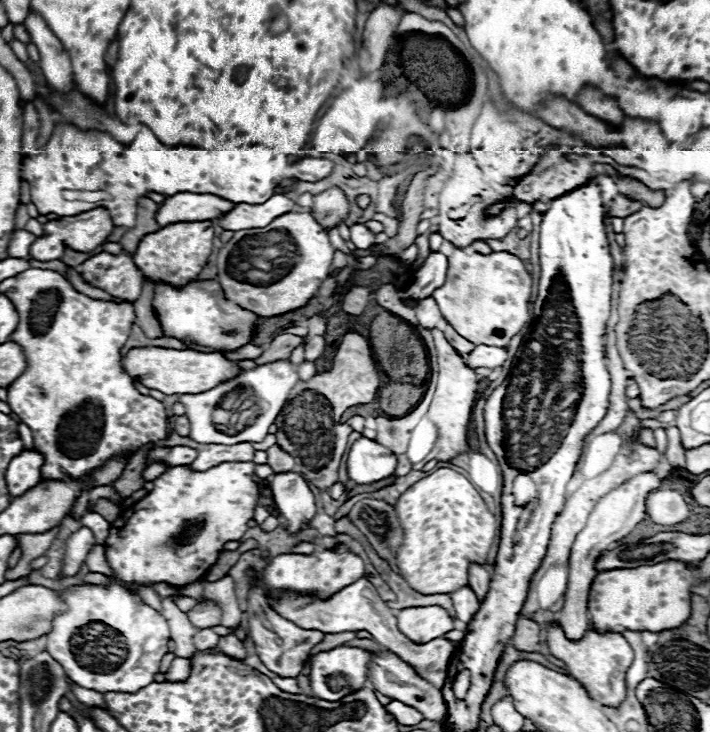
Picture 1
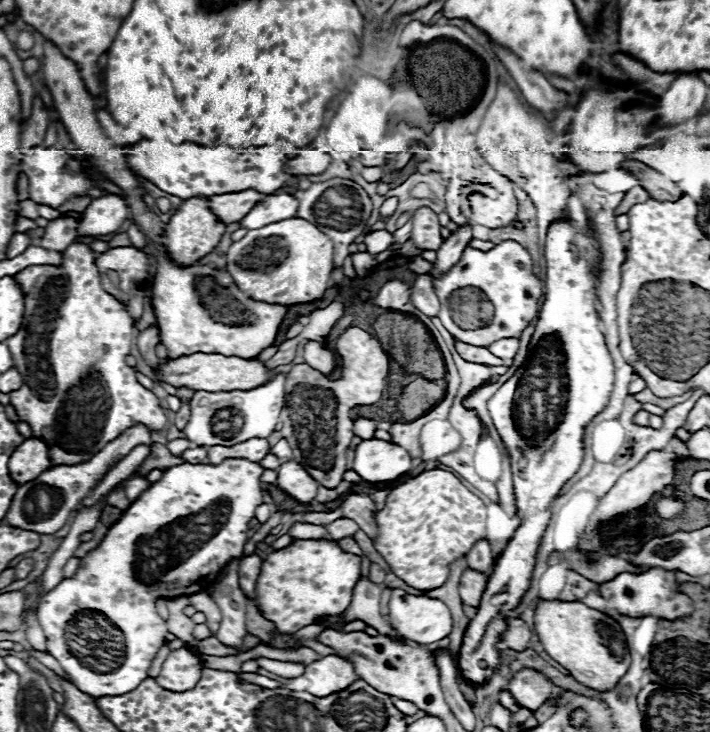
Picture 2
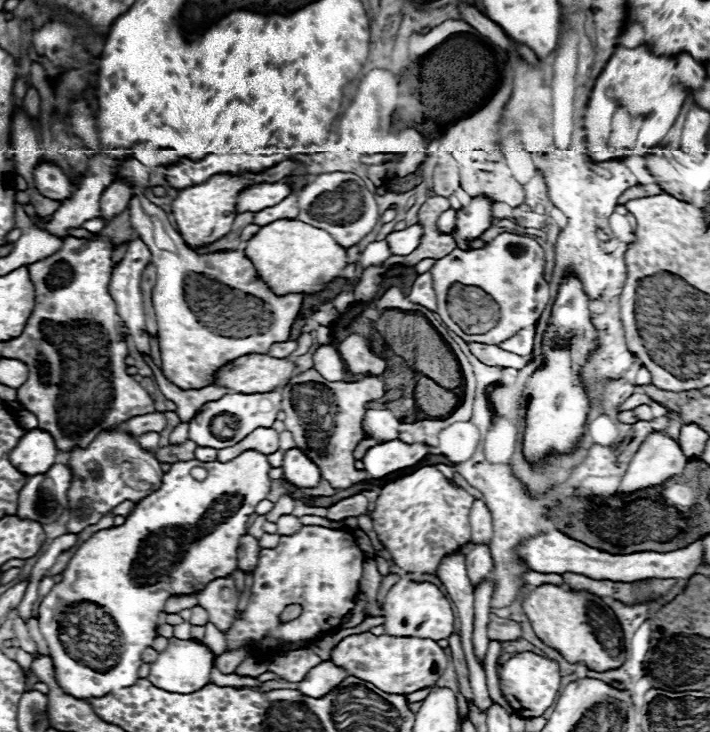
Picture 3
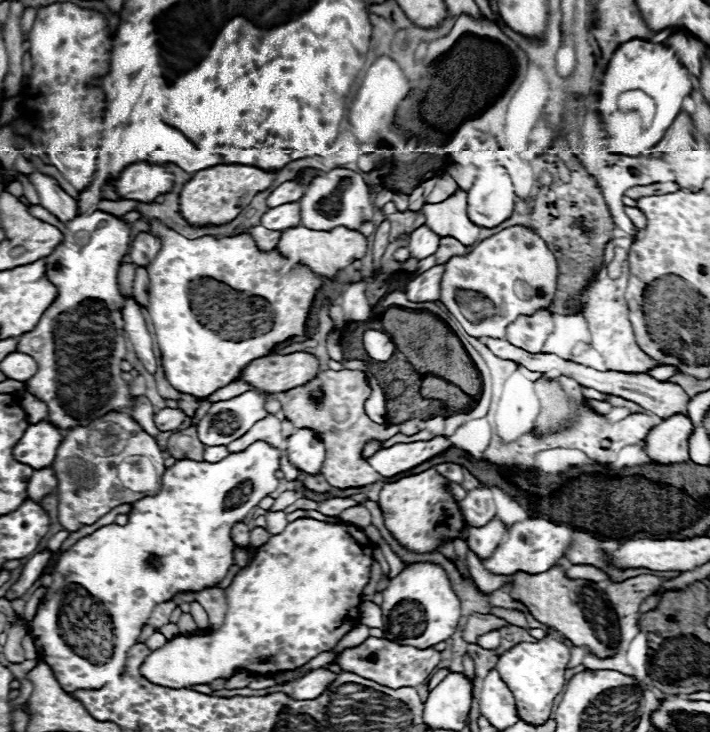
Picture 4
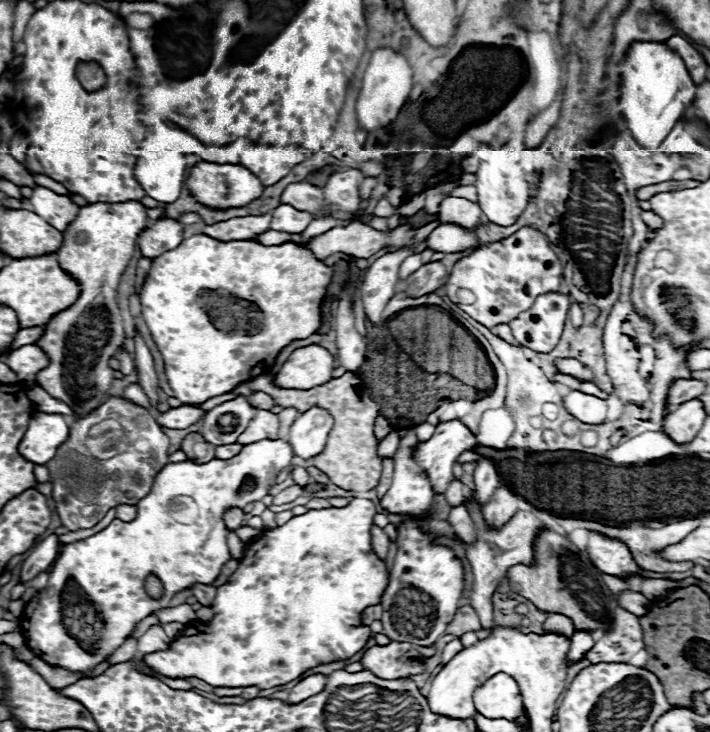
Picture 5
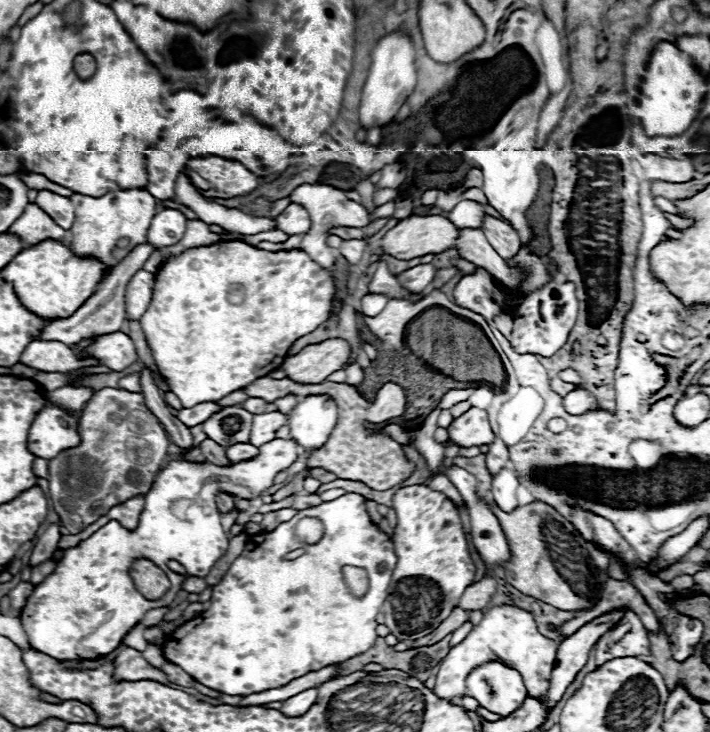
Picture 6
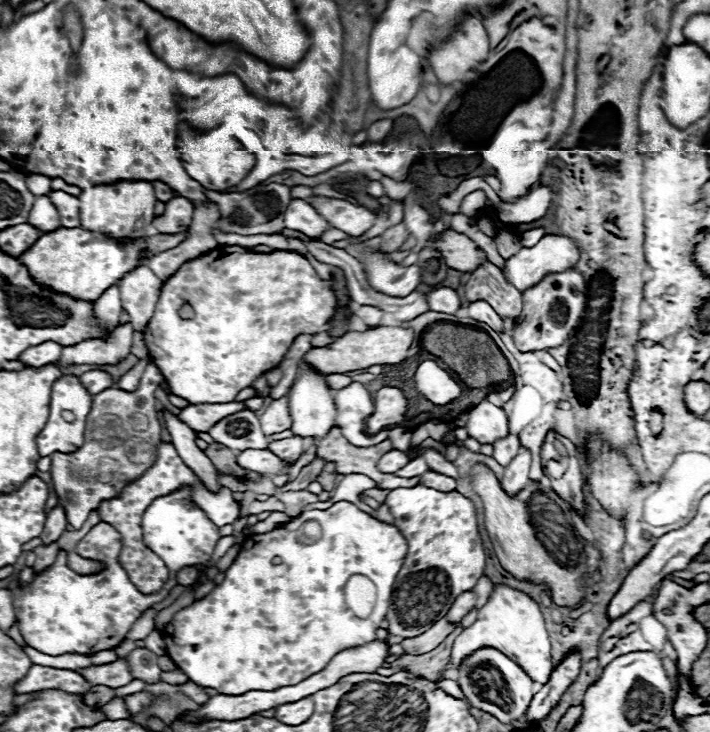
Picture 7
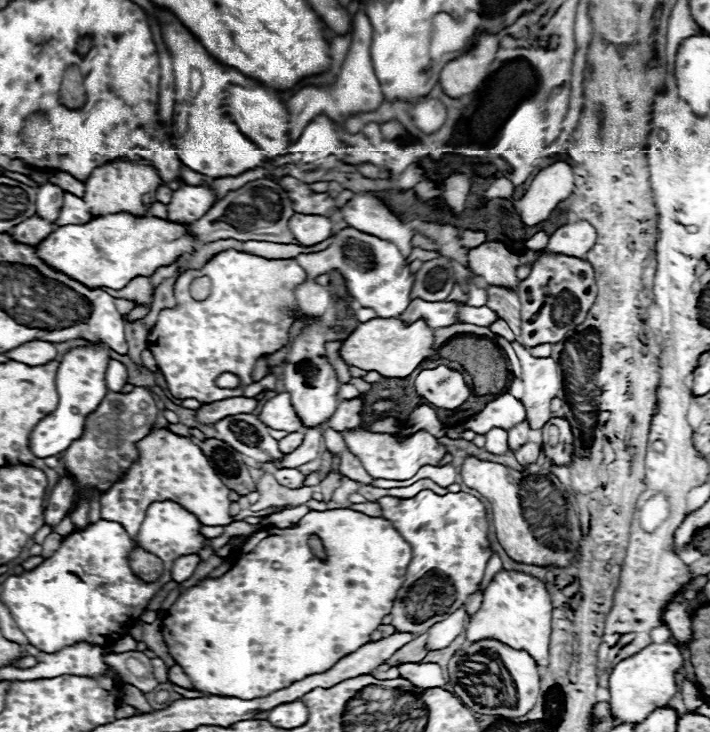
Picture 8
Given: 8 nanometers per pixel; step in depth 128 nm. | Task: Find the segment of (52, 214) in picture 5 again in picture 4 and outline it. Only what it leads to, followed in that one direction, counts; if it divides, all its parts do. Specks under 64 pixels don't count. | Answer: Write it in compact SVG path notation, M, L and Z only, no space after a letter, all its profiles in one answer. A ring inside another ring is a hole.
M32 172L28 178L40 196L40 206L54 214L60 222L70 222L78 216L76 202L58 186L54 178L44 176L40 172Z

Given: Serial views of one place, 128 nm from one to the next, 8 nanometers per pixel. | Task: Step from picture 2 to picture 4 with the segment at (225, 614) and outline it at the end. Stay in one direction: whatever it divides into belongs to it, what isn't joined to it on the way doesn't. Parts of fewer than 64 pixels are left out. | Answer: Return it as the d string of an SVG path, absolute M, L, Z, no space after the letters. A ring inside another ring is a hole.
M218 586L212 588L204 588L194 592L196 594L196 602L200 602L204 606L204 610L208 612L210 618L210 630L216 630L222 626L224 614L226 614L226 600L224 600L224 590Z

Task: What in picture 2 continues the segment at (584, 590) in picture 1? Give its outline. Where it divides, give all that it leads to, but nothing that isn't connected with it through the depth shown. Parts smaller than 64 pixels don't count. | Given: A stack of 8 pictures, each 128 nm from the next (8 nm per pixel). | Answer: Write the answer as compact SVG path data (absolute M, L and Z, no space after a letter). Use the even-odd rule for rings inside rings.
M652 450L648 452L632 470L624 472L620 476L620 480L610 488L610 492L602 498L600 506L594 510L588 526L584 528L582 536L580 536L580 546L586 550L602 550L602 540L600 540L600 532L598 532L598 524L604 520L610 520L614 516L622 516L622 514L630 514L634 510L642 510L648 500L652 498L652 494L664 490L668 484L672 484L674 480L674 466L678 462L678 456L674 452L662 452L662 450Z

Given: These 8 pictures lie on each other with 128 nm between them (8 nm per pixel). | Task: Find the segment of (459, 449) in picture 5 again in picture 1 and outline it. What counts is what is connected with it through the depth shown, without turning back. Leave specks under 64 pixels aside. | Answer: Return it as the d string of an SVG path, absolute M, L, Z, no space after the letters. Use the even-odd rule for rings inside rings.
M358 438L348 454L348 476L358 484L372 484L394 474L398 466L396 454L368 438Z

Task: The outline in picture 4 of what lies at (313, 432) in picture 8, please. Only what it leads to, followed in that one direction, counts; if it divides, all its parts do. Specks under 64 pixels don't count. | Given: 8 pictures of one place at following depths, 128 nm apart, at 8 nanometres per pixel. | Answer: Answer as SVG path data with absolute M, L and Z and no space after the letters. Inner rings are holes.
M208 446L204 450L204 460L222 460L226 458L230 452L226 446Z

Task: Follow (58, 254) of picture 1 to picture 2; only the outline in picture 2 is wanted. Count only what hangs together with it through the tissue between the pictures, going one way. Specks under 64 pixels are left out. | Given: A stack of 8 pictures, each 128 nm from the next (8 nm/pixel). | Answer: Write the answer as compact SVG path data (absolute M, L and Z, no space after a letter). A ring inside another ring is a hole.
M60 214L58 218L50 220L48 226L44 228L44 236L42 236L40 244L44 248L62 252L78 236L78 230L76 228L78 228L78 220L76 218L66 216L66 214Z

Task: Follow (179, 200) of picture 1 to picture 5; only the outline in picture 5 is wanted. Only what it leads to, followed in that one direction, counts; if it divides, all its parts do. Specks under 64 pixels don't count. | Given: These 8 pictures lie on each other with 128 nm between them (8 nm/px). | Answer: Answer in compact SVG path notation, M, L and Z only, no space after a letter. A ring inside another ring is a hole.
M296 182L290 184L284 192L282 192L282 204L294 204L294 208L302 208L306 212L310 212L312 216L316 216L318 212L324 210L324 190L318 186L312 186L308 182Z

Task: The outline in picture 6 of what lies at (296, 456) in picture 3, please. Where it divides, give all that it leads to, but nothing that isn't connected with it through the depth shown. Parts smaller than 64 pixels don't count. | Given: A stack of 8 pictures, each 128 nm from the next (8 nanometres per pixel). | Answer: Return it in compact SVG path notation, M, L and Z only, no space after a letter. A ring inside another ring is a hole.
M312 394L300 400L288 414L290 436L304 448L320 448L326 444L338 420L338 406L330 396Z

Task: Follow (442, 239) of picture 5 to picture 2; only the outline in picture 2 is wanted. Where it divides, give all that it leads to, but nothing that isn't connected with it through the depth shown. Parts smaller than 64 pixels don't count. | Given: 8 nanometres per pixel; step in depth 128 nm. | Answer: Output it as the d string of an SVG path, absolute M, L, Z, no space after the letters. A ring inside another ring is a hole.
M376 230L376 232L370 232L370 234L366 236L364 242L366 242L370 254L378 254L378 252L384 252L384 250L388 250L388 248L400 250L400 246L394 242L392 232L388 232L388 230Z

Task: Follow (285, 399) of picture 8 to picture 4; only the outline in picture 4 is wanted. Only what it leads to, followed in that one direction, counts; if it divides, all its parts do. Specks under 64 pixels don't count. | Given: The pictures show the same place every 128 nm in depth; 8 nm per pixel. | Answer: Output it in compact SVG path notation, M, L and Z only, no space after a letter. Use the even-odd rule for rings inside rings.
M268 414L266 418L258 420L250 428L250 432L246 432L238 440L230 442L226 448L230 448L230 452L242 452L242 448L248 448L254 440L266 440L268 444L274 444L280 448L284 444L284 438L280 434L280 420L274 414Z

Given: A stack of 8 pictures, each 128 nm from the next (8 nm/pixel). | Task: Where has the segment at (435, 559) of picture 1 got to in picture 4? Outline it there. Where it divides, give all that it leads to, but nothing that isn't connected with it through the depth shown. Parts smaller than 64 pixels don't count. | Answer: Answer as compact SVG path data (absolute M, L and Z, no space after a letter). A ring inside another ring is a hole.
M436 468L418 474L398 474L396 480L384 484L378 504L384 512L386 528L412 552L434 552L438 538L456 538L464 522L446 480L436 472Z

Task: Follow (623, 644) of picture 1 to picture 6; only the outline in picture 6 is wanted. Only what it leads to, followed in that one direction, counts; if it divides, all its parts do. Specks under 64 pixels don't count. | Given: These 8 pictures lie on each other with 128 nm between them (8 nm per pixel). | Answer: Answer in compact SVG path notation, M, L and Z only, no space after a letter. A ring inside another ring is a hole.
M488 500L488 506L492 508L494 516L498 518L502 532L506 536L506 542L510 546L510 560L504 562L504 572L506 580L518 588L522 594L534 596L558 610L592 610L594 604L600 600L600 572L596 570L588 550L586 550L586 540L578 534L578 530L562 516L558 514L552 506L544 502L532 502L520 508L514 508L512 512L504 512L498 508L494 500Z

